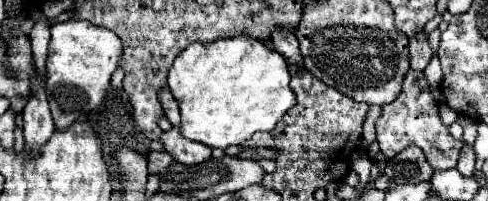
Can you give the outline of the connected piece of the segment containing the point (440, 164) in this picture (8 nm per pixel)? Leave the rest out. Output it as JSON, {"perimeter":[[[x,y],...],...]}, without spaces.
{"perimeter":[[[407,71],[407,77],[403,79],[403,91],[393,103],[387,103],[381,107],[381,117],[377,119],[377,141],[383,153],[399,153],[401,149],[407,149],[409,145],[417,145],[423,149],[429,165],[433,169],[451,169],[457,165],[461,141],[453,139],[447,131],[447,127],[439,119],[437,105],[431,97],[429,83],[423,77],[423,71]]]}

